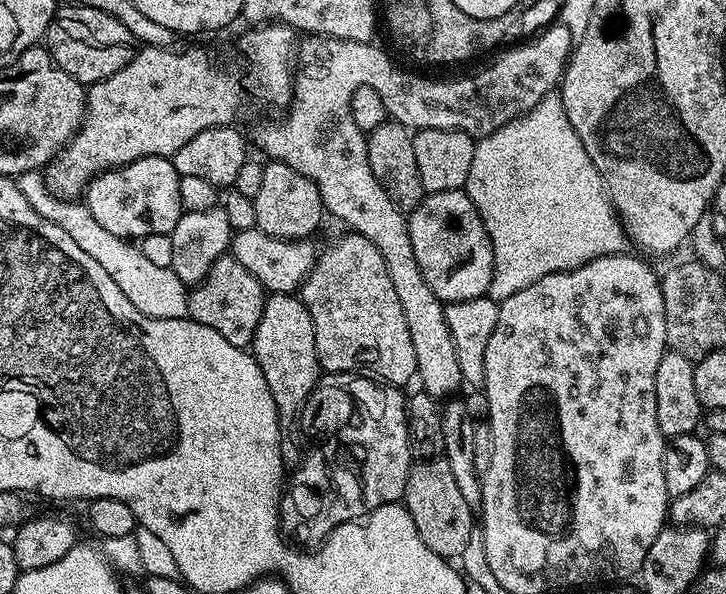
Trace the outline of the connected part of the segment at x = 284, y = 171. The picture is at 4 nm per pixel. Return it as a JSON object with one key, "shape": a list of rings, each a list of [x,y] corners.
{"shape":[[[277,160],[264,164],[262,183],[252,201],[256,227],[274,238],[306,240],[315,237],[320,223],[326,220],[322,194],[318,194],[318,186],[314,186],[314,182],[306,178],[306,174],[298,174],[298,170]]]}

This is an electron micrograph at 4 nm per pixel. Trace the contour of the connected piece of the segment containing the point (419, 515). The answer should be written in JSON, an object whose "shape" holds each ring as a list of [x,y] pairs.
{"shape":[[[442,458],[420,460],[408,470],[408,481],[402,493],[402,503],[408,509],[410,518],[418,530],[418,538],[426,542],[434,554],[445,558],[460,558],[466,546],[474,539],[472,516],[474,509],[462,498],[450,462]]]}

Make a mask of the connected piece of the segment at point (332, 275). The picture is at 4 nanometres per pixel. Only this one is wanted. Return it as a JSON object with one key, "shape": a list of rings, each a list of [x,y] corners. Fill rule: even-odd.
{"shape":[[[351,230],[345,233],[325,252],[323,249],[319,253],[312,273],[298,289],[299,298],[314,322],[316,357],[320,359],[321,369],[328,374],[371,374],[389,385],[404,386],[408,379],[416,376],[416,355],[414,342],[410,342],[410,326],[406,326],[406,314],[402,314],[402,302],[398,302],[394,282],[390,282],[390,270],[386,270],[386,261],[370,238],[362,238],[362,234]]]}

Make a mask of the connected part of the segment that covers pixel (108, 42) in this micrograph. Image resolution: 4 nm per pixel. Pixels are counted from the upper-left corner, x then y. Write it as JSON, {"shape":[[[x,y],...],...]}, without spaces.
{"shape":[[[68,2],[65,8],[63,5],[56,9],[48,27],[46,47],[54,62],[58,62],[70,78],[87,86],[110,78],[110,74],[118,74],[126,62],[136,57],[138,41],[122,22],[118,22],[118,18],[110,18],[110,14],[90,6],[74,6]]]}

